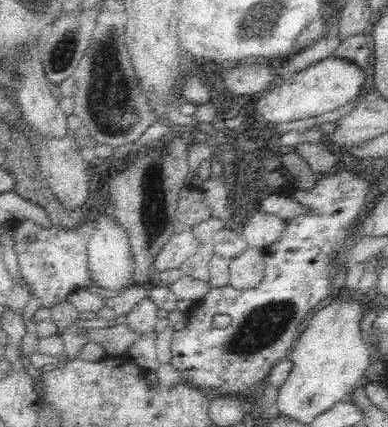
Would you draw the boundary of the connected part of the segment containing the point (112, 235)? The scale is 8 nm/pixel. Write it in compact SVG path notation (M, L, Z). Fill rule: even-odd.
M108 211L105 214L98 215L94 235L90 237L87 244L88 254L88 272L94 280L94 285L99 286L110 292L121 292L126 289L131 282L132 275L132 254L130 254L129 236L126 231L117 225L111 218Z

